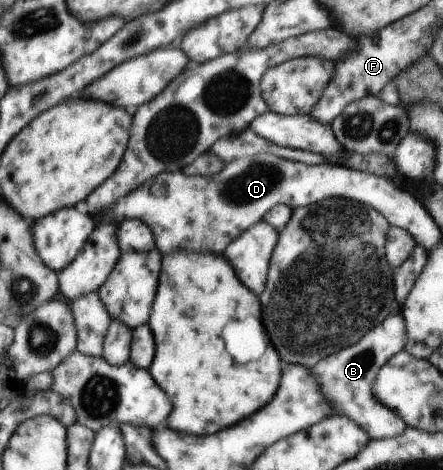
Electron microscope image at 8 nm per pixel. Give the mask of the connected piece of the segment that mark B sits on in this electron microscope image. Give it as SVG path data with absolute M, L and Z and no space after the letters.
M390 315L382 321L376 329L368 331L354 347L346 347L326 359L322 359L314 369L314 381L322 391L322 401L332 407L332 411L340 416L348 417L362 425L372 439L384 439L402 435L405 422L392 409L382 405L378 397L374 397L374 379L380 369L393 359L400 351L404 350L407 343L407 332L403 315Z

